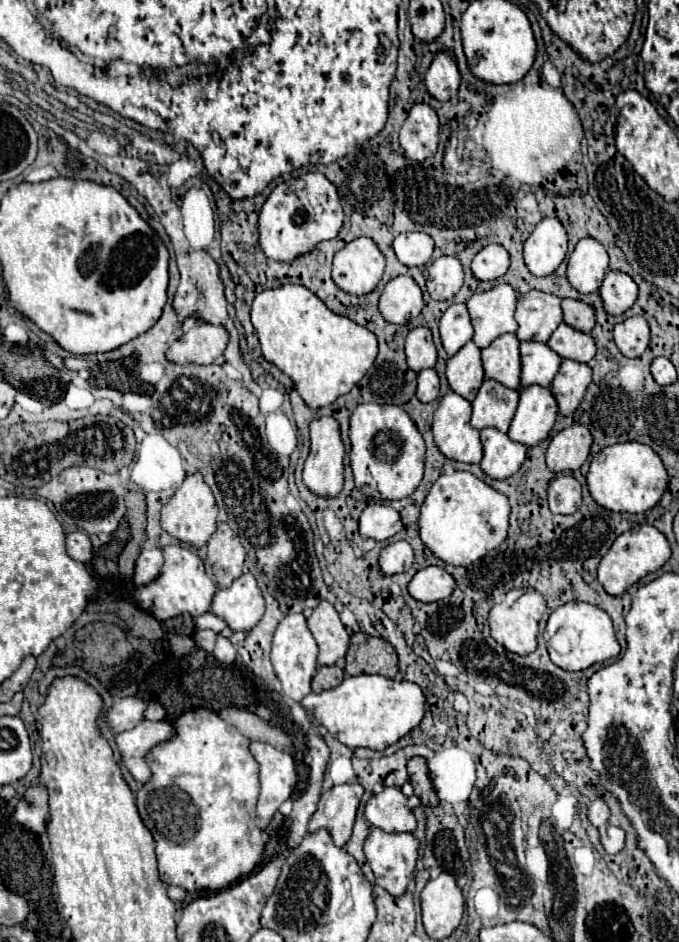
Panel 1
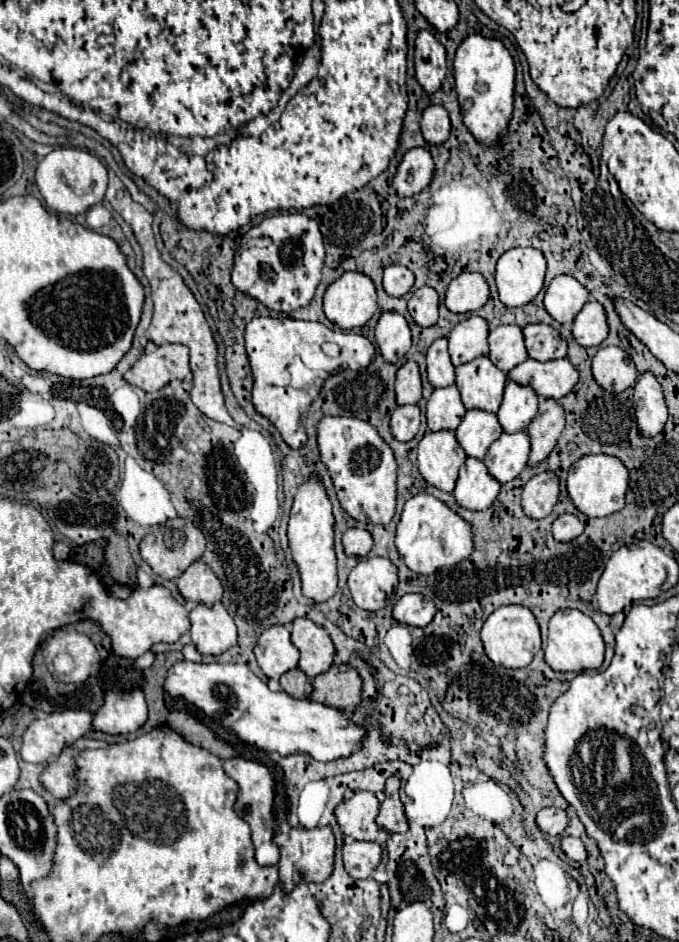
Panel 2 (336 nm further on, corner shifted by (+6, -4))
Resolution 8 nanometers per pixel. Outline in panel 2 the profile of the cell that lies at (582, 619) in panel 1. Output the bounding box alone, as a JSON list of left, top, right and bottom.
[546,609,604,671]

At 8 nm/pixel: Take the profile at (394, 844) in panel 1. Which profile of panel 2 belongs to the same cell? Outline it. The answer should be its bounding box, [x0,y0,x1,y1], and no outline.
[342,837,382,879]

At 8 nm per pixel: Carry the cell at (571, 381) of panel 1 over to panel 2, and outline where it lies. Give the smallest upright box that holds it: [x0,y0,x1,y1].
[528,399,564,467]

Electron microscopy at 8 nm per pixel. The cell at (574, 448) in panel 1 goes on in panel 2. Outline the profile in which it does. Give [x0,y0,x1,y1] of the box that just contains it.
[522,471,558,519]

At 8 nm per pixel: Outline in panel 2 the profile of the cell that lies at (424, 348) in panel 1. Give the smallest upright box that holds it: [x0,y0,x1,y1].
[396,361,422,405]

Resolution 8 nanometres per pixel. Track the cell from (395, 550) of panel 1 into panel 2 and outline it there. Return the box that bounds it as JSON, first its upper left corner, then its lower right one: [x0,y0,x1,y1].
[348,557,396,611]

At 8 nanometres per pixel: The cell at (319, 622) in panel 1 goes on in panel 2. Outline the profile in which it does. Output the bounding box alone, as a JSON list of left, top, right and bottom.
[292,619,334,679]

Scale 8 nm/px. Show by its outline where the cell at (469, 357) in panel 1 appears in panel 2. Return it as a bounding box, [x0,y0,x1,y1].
[426,385,466,431]

